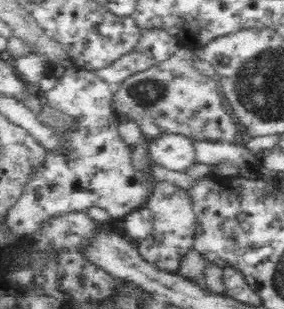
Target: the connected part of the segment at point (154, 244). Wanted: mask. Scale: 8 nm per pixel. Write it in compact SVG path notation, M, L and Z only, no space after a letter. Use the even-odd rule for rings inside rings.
M168 181L153 182L145 206L153 213L154 225L144 239L136 242L137 248L147 261L157 263L161 269L177 271L179 257L193 246L192 240L196 232L197 215L193 210L191 193Z

